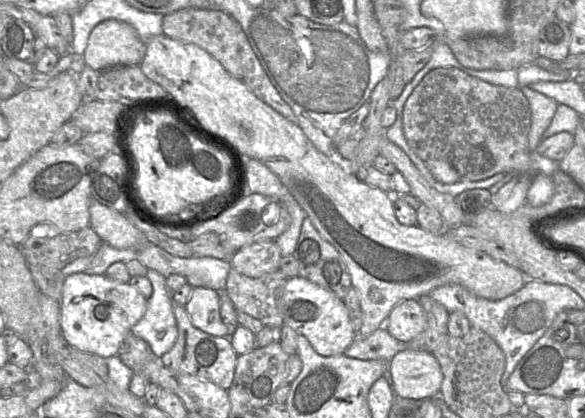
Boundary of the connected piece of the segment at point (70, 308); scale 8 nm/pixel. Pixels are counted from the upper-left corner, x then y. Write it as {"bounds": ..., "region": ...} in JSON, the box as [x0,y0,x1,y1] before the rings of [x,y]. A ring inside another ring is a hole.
{"bounds":[60,273,147,358],"region":[[[74,273],[69,275],[62,290],[60,302],[60,328],[62,337],[73,348],[104,358],[117,356],[123,349],[124,341],[132,327],[143,317],[147,299],[133,285],[112,280],[105,275]]]}

